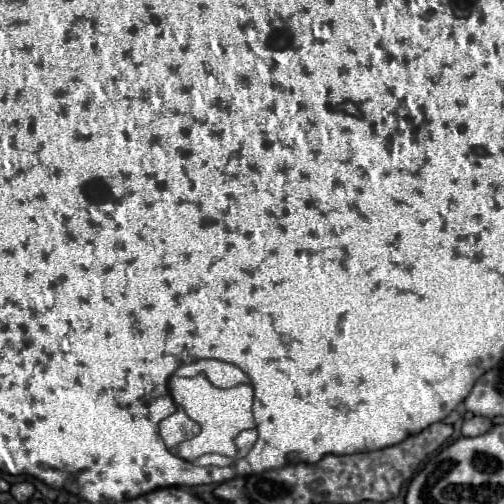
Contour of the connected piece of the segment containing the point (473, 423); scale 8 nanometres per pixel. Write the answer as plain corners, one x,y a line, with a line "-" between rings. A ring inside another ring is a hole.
473,416
471,420
467,420
461,428
463,436
479,436
479,434
485,434
489,428
493,426
493,422
489,418
483,418
483,416

